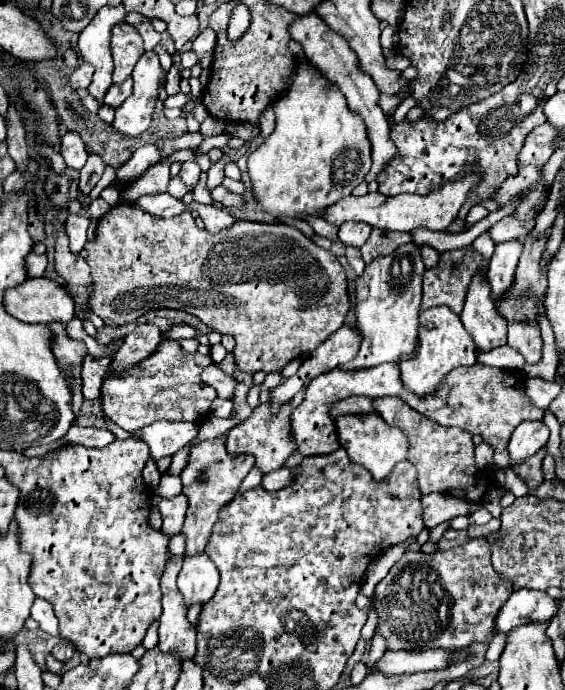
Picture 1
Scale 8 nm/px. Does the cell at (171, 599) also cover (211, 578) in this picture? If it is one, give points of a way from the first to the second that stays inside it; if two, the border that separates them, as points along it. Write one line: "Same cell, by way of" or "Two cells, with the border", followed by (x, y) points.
Two cells, with the border (183, 556), (183, 565), (181, 571), (178, 573), (177, 576), (177, 586), (180, 590), (180, 593), (183, 595), (186, 605), (189, 606)

